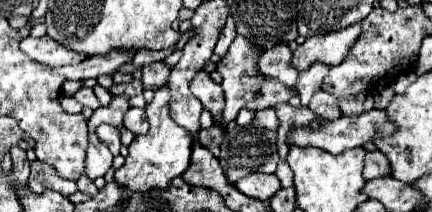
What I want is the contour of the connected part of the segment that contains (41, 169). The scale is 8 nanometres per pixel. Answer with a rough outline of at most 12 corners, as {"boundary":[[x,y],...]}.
{"boundary":[[38,160],[32,162],[30,188],[38,194],[54,190],[62,196],[76,192],[74,180]]}

